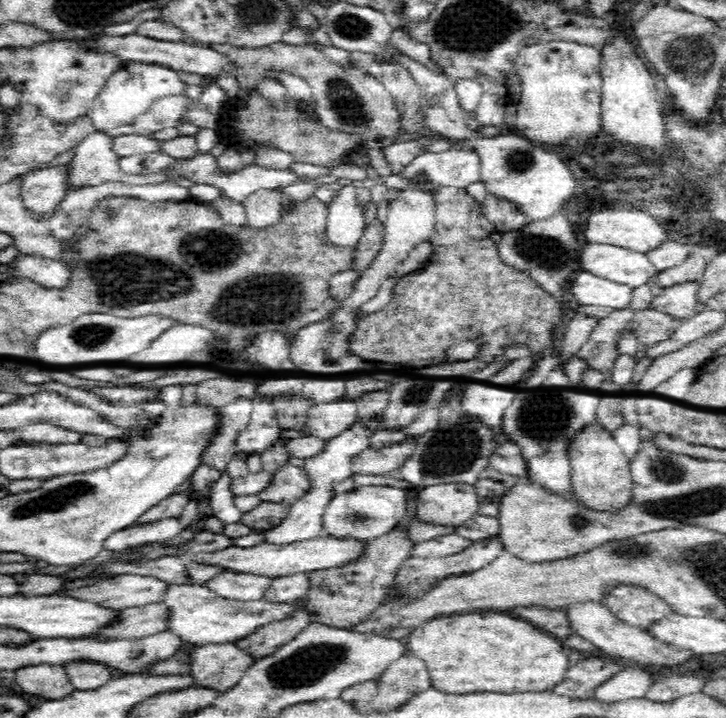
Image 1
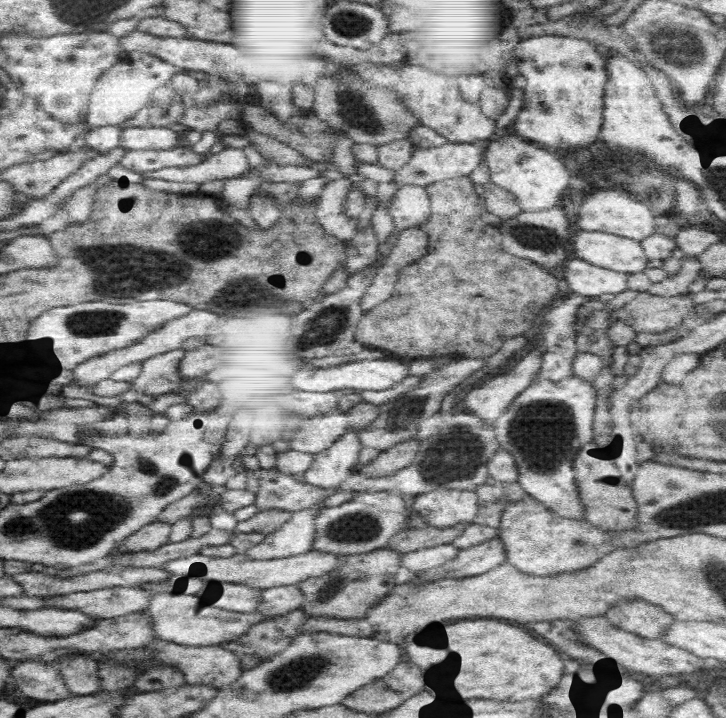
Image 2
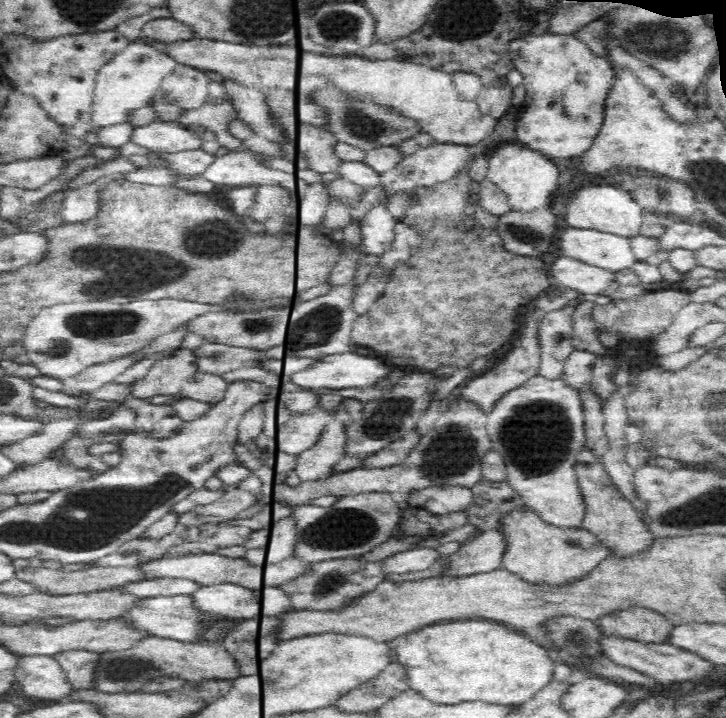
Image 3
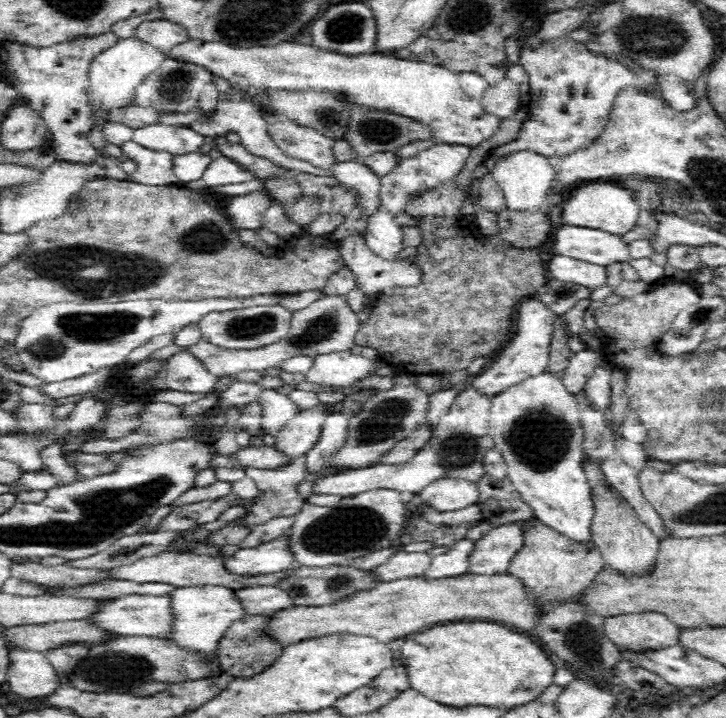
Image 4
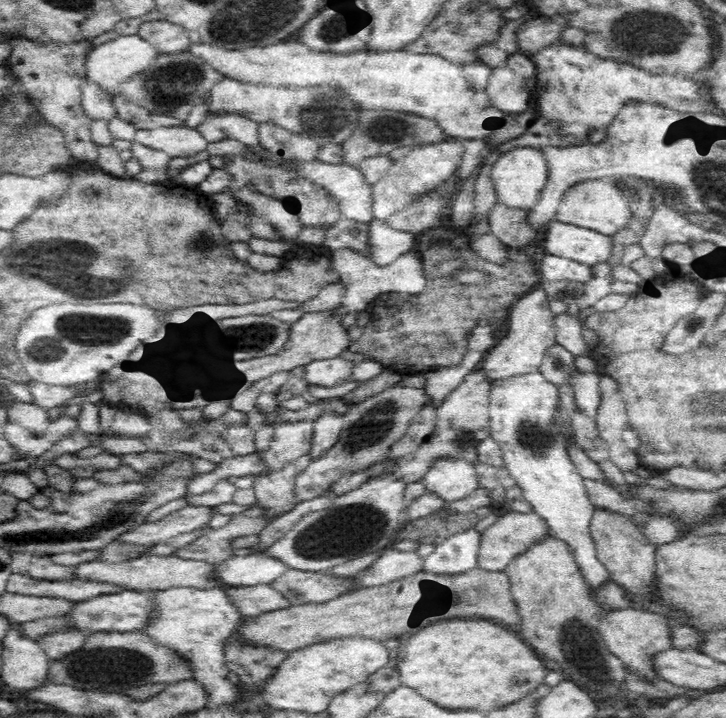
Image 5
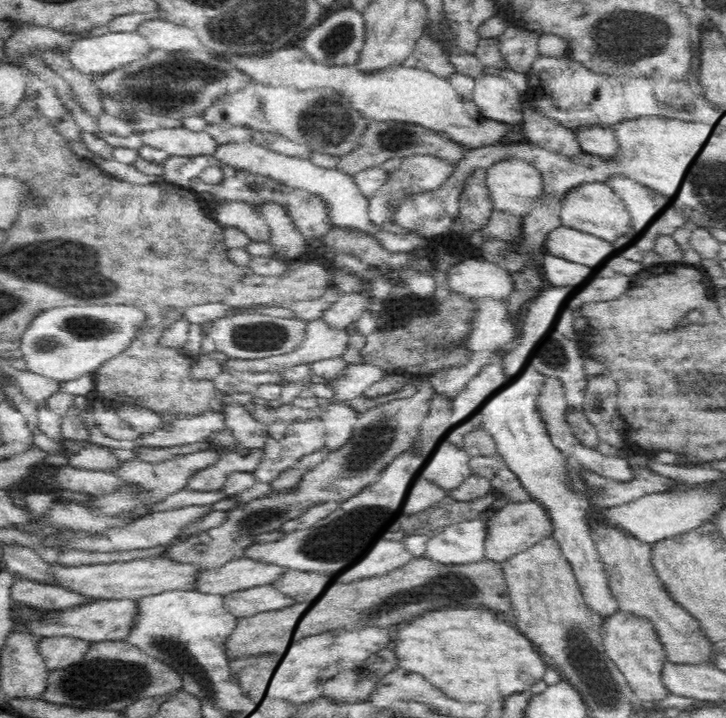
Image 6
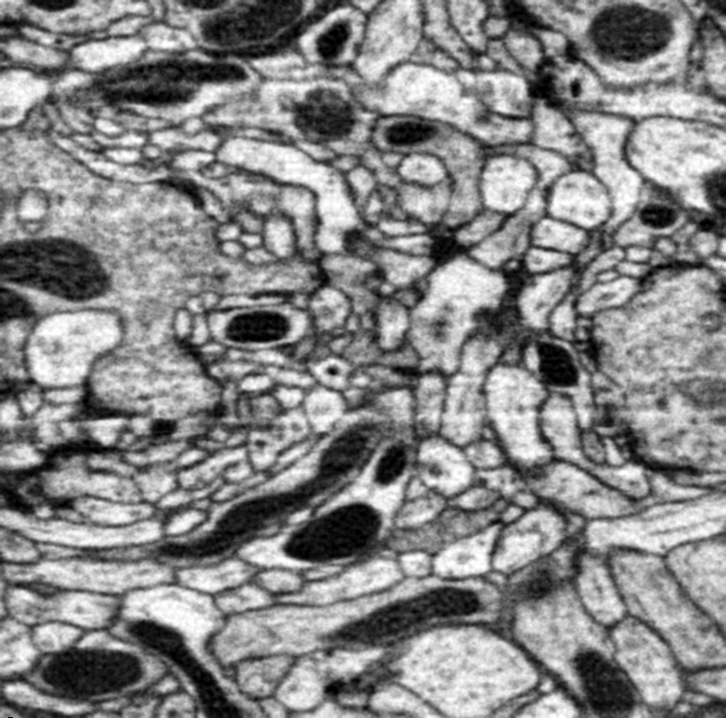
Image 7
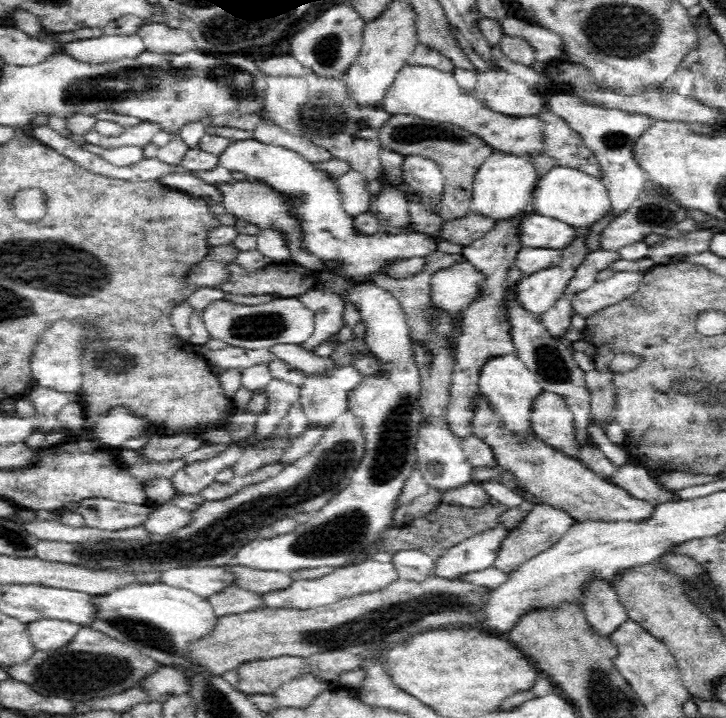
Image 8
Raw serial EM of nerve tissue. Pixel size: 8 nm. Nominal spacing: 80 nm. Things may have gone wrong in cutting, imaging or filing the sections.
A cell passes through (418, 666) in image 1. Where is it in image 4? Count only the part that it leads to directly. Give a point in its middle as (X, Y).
(382, 692)

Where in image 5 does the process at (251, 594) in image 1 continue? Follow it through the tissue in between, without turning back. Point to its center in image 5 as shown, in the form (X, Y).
(197, 622)

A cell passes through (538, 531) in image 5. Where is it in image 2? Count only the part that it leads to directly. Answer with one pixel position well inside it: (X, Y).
(473, 562)

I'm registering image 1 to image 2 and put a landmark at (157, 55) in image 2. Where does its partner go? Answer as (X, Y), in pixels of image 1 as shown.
(157, 59)

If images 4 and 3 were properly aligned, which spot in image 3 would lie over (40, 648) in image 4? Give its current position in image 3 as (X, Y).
(47, 648)

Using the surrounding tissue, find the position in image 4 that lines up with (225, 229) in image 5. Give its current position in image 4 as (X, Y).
(228, 222)

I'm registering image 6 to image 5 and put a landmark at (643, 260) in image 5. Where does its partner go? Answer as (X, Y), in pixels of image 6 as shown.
(637, 252)

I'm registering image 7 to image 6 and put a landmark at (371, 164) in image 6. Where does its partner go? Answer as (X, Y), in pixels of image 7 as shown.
(372, 158)

